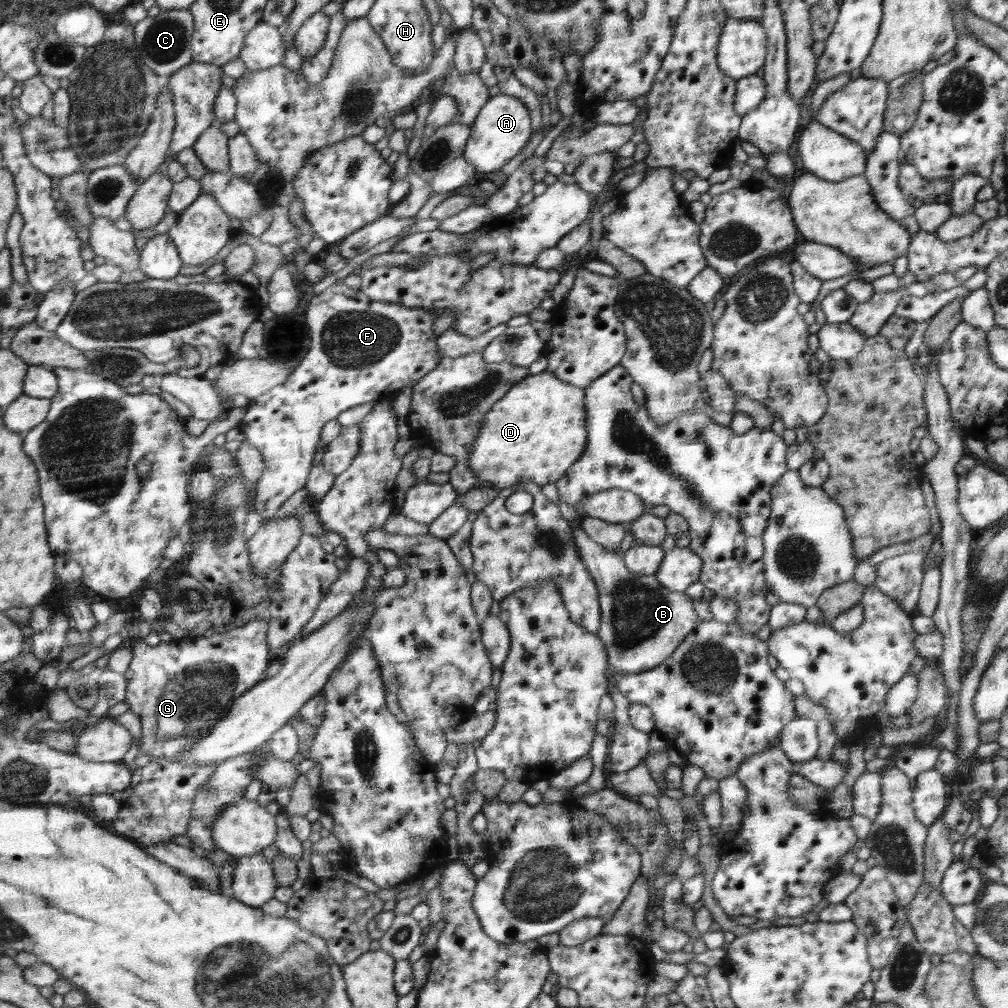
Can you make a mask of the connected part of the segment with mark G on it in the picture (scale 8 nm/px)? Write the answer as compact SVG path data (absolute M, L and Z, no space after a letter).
M264 613L263 615L259 615L257 618L248 621L244 625L240 627L236 627L228 632L224 633L215 633L211 637L198 636L191 638L184 637L182 639L172 640L167 643L160 643L159 645L150 645L145 640L138 642L134 648L134 660L133 664L129 668L129 672L126 675L126 679L128 680L128 692L126 696L126 702L130 704L130 709L136 714L142 716L142 720L144 721L144 740L142 740L142 754L149 754L152 756L153 760L166 758L170 759L170 761L180 760L182 757L182 753L186 751L186 749L190 749L196 741L200 741L200 739L206 737L206 735L210 734L212 729L216 728L220 719L223 719L229 712L232 710L232 702L240 696L240 694L244 694L249 691L256 682L260 683L260 678L262 678L262 674L264 674L264 670L268 668L268 639L266 636L266 632L268 632L268 613Z

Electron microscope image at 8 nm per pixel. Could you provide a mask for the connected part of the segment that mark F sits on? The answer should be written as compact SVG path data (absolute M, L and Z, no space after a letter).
M334 283L322 293L314 295L313 298L311 298L311 302L308 303L305 318L307 320L310 335L310 348L308 348L304 360L302 360L290 375L288 375L287 380L284 381L282 385L275 386L275 389L271 389L268 393L250 400L246 408L246 414L244 414L244 419L238 426L242 433L244 433L246 441L252 444L252 446L255 446L263 457L264 471L261 478L258 479L257 489L253 500L253 508L257 514L260 514L263 519L269 520L269 518L272 518L272 515L280 509L280 506L282 506L292 494L299 492L300 489L306 486L308 482L307 479L310 477L313 468L312 461L315 457L316 446L318 446L322 428L326 422L337 419L340 412L348 410L348 408L353 408L360 404L385 400L392 394L397 394L397 392L404 388L404 386L410 386L412 388L412 385L418 383L422 377L427 376L428 373L436 368L436 365L440 364L441 355L439 354L439 346L436 335L432 329L432 325L437 318L438 316L436 316L436 314L432 314L432 312L428 312L428 310L408 310L408 308L398 306L398 304L388 304L388 302L372 299L368 297L368 295L365 295L362 290L348 287L344 283Z

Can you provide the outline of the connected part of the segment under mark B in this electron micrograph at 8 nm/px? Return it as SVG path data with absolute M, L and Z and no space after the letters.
M570 523L575 546L600 591L602 621L598 636L607 646L608 664L618 675L644 673L662 665L694 629L696 612L690 596L662 586L654 575L628 570L622 555L604 549L594 542L581 523Z

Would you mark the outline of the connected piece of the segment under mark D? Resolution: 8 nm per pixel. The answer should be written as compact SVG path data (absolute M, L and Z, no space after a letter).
M550 372L530 375L516 383L488 410L472 444L467 466L479 482L506 488L522 482L540 485L566 477L587 448L586 391Z

